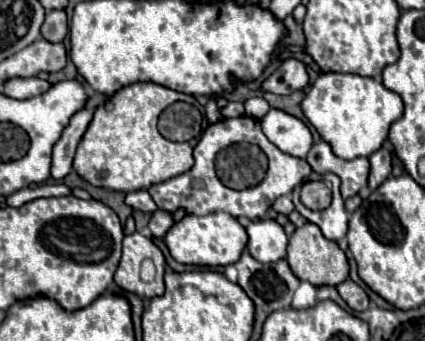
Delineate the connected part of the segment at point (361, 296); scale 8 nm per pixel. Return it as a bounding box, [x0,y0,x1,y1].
[336,279,368,311]

